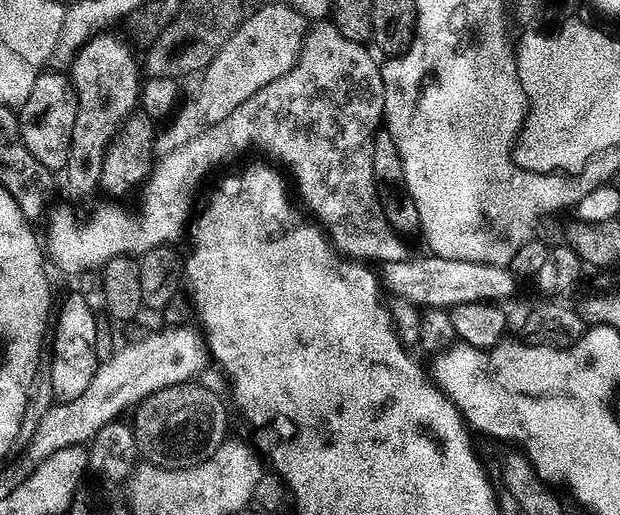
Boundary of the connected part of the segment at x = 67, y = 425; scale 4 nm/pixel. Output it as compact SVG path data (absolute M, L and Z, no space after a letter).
M164 327L161 333L152 333L149 337L134 342L133 345L124 345L121 349L119 346L113 352L111 359L104 364L97 364L94 379L90 379L90 387L82 395L78 395L78 399L53 404L52 410L40 420L35 430L35 433L37 432L36 449L40 452L39 456L46 458L54 451L71 445L87 446L98 435L98 431L102 431L102 427L106 427L121 416L120 412L123 409L131 410L153 393L168 389L171 385L191 382L195 378L192 376L203 367L204 357L206 361L206 342L195 328L194 330L188 328L192 327Z

